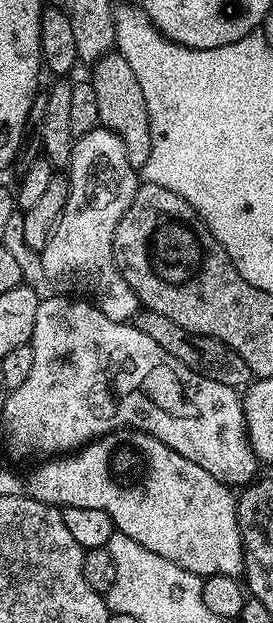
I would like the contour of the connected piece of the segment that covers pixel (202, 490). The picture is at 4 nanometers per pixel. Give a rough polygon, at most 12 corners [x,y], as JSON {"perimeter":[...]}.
{"perimeter":[[147,431],[47,458],[25,494],[104,509],[193,575],[244,572],[235,492]]}

